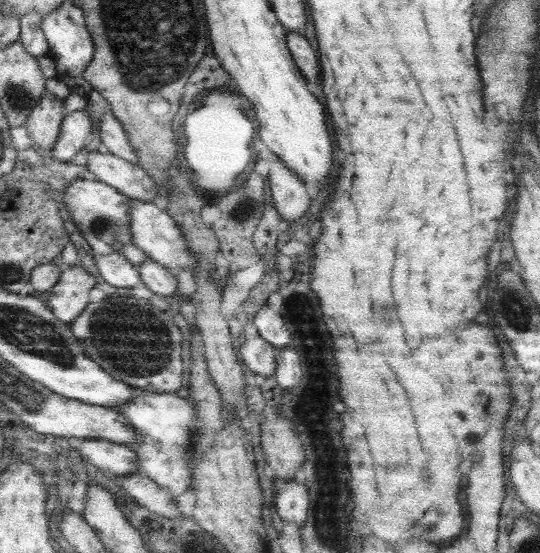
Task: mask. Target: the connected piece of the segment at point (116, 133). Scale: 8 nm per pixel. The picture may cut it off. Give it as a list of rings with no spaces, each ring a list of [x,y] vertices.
[[[108,110],[97,121],[97,132],[102,151],[136,164],[136,156],[127,140],[126,132],[121,123]]]

